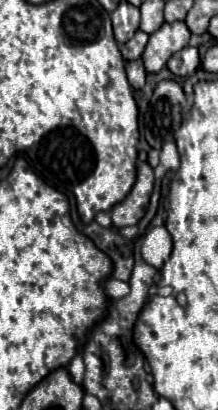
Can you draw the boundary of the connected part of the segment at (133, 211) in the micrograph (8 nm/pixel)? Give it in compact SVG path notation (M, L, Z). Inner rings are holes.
M147 162L139 164L137 180L135 180L131 192L127 194L127 198L123 202L113 206L113 210L111 210L111 220L113 220L115 228L121 230L125 226L133 226L145 216L145 210L147 210L147 204L151 198L151 190L153 190L153 182L155 182L153 168Z

